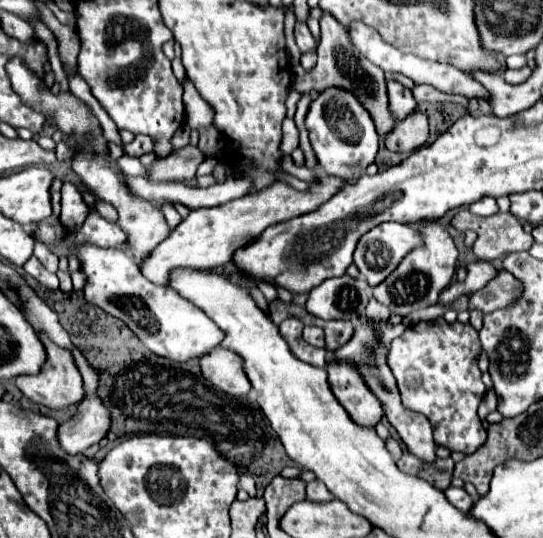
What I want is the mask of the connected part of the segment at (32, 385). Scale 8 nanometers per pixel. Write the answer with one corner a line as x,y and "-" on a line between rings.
41,339
45,349
47,349
47,361
41,369
39,375
23,375
23,377
17,377
17,387
21,389
21,393
31,399
33,403
37,405
45,405
45,407
51,407
51,409
65,409
65,407
71,407
71,405
77,405
83,397
85,397
85,391
83,391
83,379
73,363
73,357
67,349
61,349
57,347
55,343
51,343
49,339

